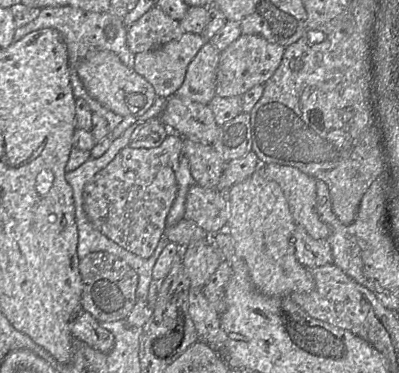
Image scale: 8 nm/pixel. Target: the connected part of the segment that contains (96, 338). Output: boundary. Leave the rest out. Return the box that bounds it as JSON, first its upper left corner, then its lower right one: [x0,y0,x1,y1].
[71,309,114,353]

